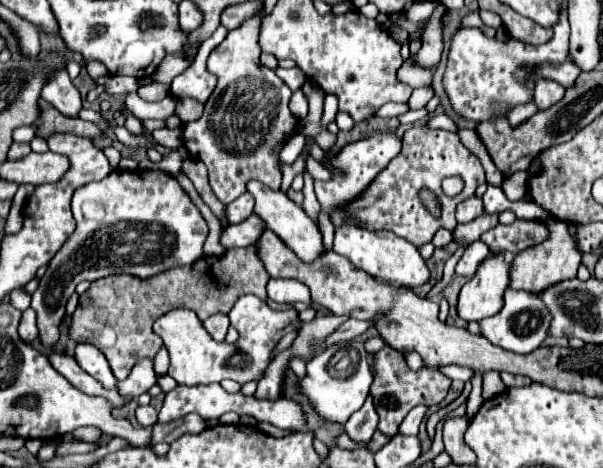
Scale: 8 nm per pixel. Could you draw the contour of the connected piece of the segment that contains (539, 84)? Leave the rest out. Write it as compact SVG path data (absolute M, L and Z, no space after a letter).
M539 79L539 81L535 81L535 101L537 101L539 109L547 109L555 101L559 101L561 93L565 93L565 87L561 87L553 79Z

